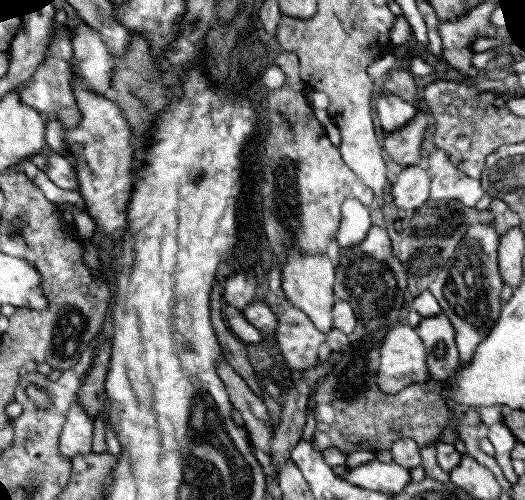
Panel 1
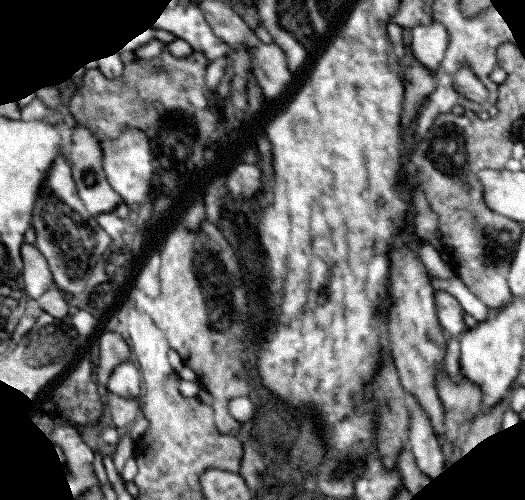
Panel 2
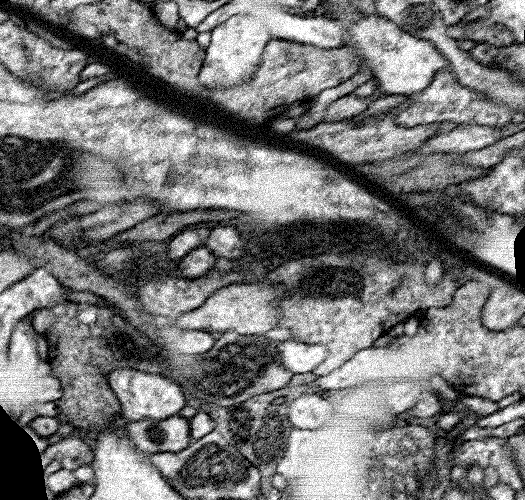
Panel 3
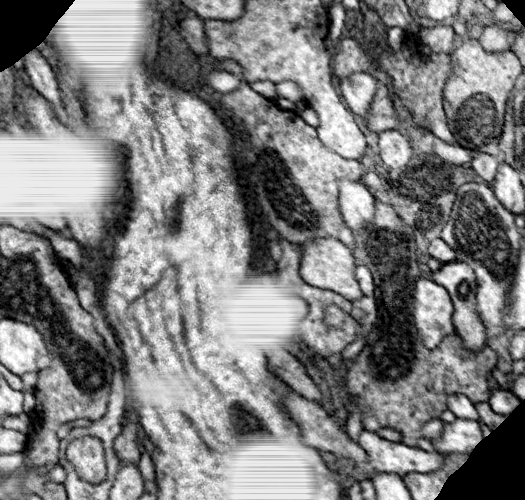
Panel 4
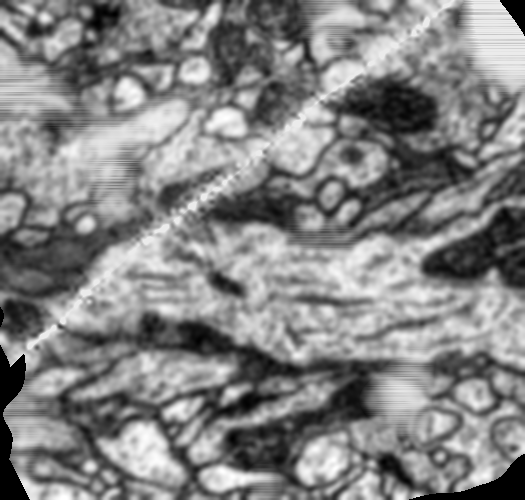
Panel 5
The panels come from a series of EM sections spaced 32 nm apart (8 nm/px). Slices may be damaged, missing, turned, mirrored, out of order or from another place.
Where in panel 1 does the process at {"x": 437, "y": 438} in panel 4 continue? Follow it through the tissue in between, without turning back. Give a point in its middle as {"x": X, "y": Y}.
{"x": 354, "y": 459}

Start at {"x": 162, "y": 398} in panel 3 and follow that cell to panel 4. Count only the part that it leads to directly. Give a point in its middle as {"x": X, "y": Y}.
{"x": 434, "y": 309}

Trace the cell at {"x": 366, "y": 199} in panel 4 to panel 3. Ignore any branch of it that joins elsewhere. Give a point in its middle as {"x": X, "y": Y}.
{"x": 301, "y": 359}

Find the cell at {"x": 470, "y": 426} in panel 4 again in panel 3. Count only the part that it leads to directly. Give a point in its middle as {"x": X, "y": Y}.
{"x": 23, "y": 355}

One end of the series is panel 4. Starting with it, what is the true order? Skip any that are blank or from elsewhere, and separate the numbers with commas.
4, 5, 2, 1, 3

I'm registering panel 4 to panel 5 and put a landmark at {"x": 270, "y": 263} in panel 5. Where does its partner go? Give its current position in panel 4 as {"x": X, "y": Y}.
{"x": 208, "y": 259}

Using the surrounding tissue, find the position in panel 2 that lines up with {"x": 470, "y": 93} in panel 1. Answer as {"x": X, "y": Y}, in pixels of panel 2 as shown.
{"x": 66, "y": 413}

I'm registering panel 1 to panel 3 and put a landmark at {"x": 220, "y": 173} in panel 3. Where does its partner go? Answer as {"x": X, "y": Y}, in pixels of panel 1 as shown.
{"x": 179, "y": 301}

